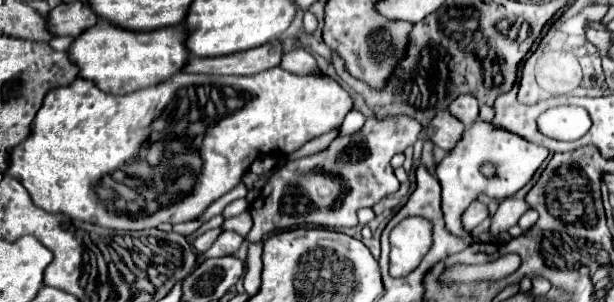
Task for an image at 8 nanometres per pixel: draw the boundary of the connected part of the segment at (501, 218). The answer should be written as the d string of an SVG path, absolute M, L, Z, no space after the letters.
M506 198L500 202L496 214L492 216L492 226L490 226L490 234L500 234L504 230L508 230L510 226L514 226L518 222L518 218L528 210L528 204L524 200L516 200L516 198Z

